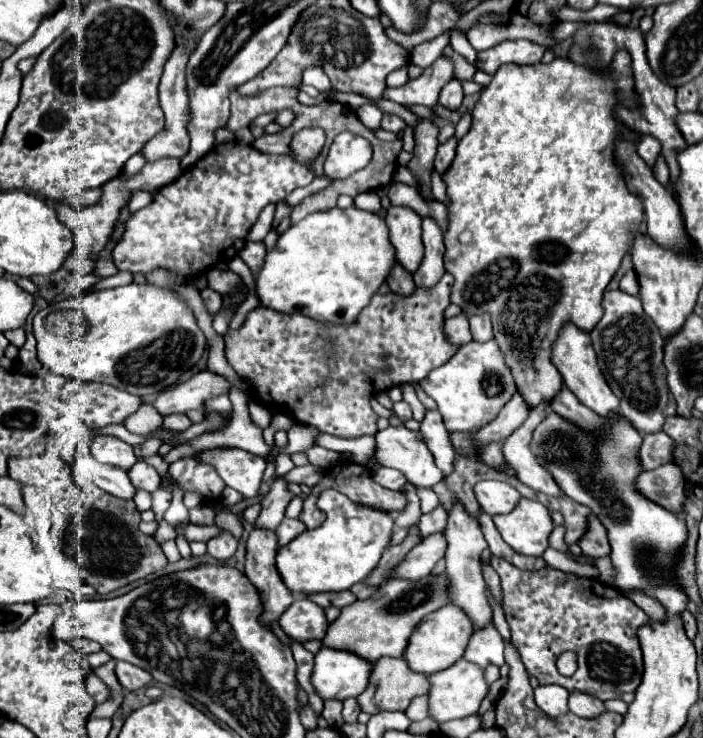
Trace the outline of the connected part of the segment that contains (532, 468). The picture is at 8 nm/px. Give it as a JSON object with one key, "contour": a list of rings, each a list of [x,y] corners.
{"contour":[[[545,402],[539,404],[537,408],[533,408],[533,412],[525,420],[525,424],[521,424],[521,428],[517,428],[505,440],[503,454],[505,454],[507,464],[511,464],[517,470],[519,482],[533,488],[535,492],[543,492],[547,496],[559,498],[561,490],[557,488],[557,482],[553,480],[553,476],[549,476],[549,472],[545,468],[541,468],[541,464],[537,464],[537,458],[529,450],[529,440],[531,440],[533,428],[545,418],[545,414],[547,414]]]}

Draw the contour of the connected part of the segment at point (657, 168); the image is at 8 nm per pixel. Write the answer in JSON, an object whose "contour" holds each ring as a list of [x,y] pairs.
{"contour":[[[661,156],[661,160],[657,160],[657,164],[653,166],[653,174],[655,174],[655,178],[657,178],[663,186],[669,184],[669,168],[667,168],[663,156]]]}

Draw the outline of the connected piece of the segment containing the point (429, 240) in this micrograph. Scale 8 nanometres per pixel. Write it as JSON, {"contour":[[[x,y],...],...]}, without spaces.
{"contour":[[[423,218],[423,244],[425,244],[425,256],[421,260],[421,266],[413,272],[413,282],[419,288],[433,288],[445,274],[443,268],[445,246],[443,246],[443,234],[431,218]]]}

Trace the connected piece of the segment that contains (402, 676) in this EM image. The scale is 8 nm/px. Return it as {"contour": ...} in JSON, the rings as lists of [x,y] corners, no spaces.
{"contour":[[[381,658],[373,664],[373,670],[369,674],[369,684],[367,688],[357,696],[359,708],[361,712],[367,712],[369,716],[379,714],[383,710],[405,710],[411,702],[411,698],[419,696],[419,694],[427,694],[429,692],[429,680],[425,674],[417,674],[413,670],[409,670],[407,662],[403,658]]]}

